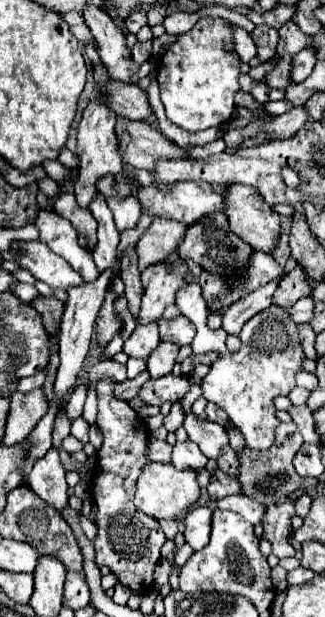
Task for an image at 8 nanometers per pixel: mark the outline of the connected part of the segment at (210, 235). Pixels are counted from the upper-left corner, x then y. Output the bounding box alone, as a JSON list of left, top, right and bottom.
[176,212,254,284]

